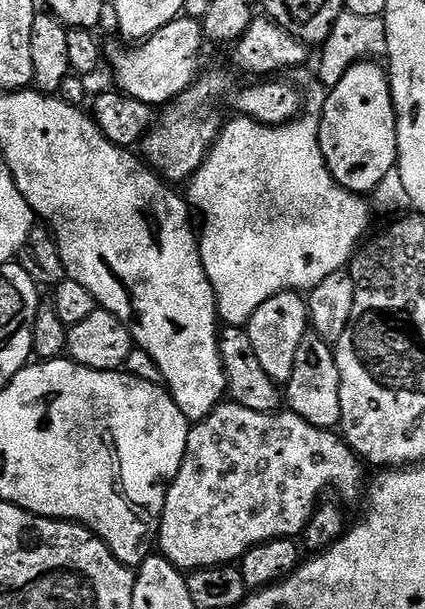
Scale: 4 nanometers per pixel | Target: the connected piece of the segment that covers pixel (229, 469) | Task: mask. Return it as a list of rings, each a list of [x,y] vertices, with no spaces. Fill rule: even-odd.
[[[221,402],[204,420],[197,420],[188,429],[188,441],[186,442],[186,454],[182,458],[182,466],[178,474],[168,485],[166,502],[160,515],[160,531],[158,533],[158,552],[164,556],[175,568],[185,573],[197,572],[200,568],[213,568],[223,564],[236,564],[254,546],[258,546],[267,540],[286,540],[299,537],[300,532],[306,526],[306,522],[312,517],[312,512],[321,503],[323,494],[327,488],[337,488],[344,500],[361,499],[366,488],[366,476],[364,480],[365,465],[359,456],[344,443],[343,439],[335,431],[310,426],[298,414],[290,410],[279,412],[267,412],[258,414],[258,410],[246,410],[246,406],[238,406],[231,402]]]

